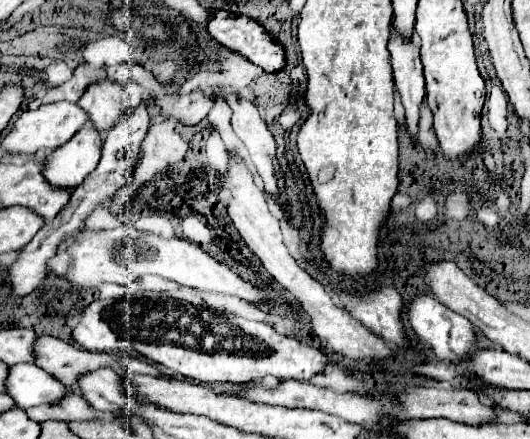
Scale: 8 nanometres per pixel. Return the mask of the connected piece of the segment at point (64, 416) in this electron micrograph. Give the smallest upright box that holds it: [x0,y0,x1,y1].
[26,395,98,423]

